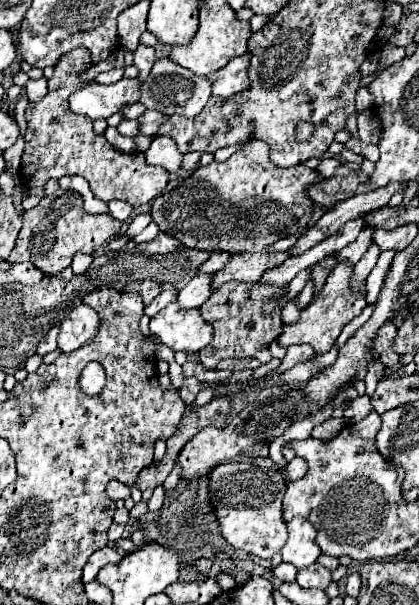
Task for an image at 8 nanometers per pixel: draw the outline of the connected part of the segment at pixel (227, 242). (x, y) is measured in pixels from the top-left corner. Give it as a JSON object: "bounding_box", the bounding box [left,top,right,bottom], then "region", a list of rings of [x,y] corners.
{"bounding_box":[151,140,321,254],"region":[[[251,140],[245,142],[229,160],[225,162],[213,160],[207,166],[199,166],[175,190],[157,196],[151,206],[151,216],[153,222],[157,222],[157,226],[165,234],[177,238],[183,246],[189,248],[229,254],[261,252],[267,246],[275,244],[277,240],[301,234],[307,228],[315,204],[305,194],[305,188],[317,180],[321,180],[321,176],[303,164],[297,164],[293,168],[277,168],[273,162],[269,162],[267,144],[261,140]]]}

